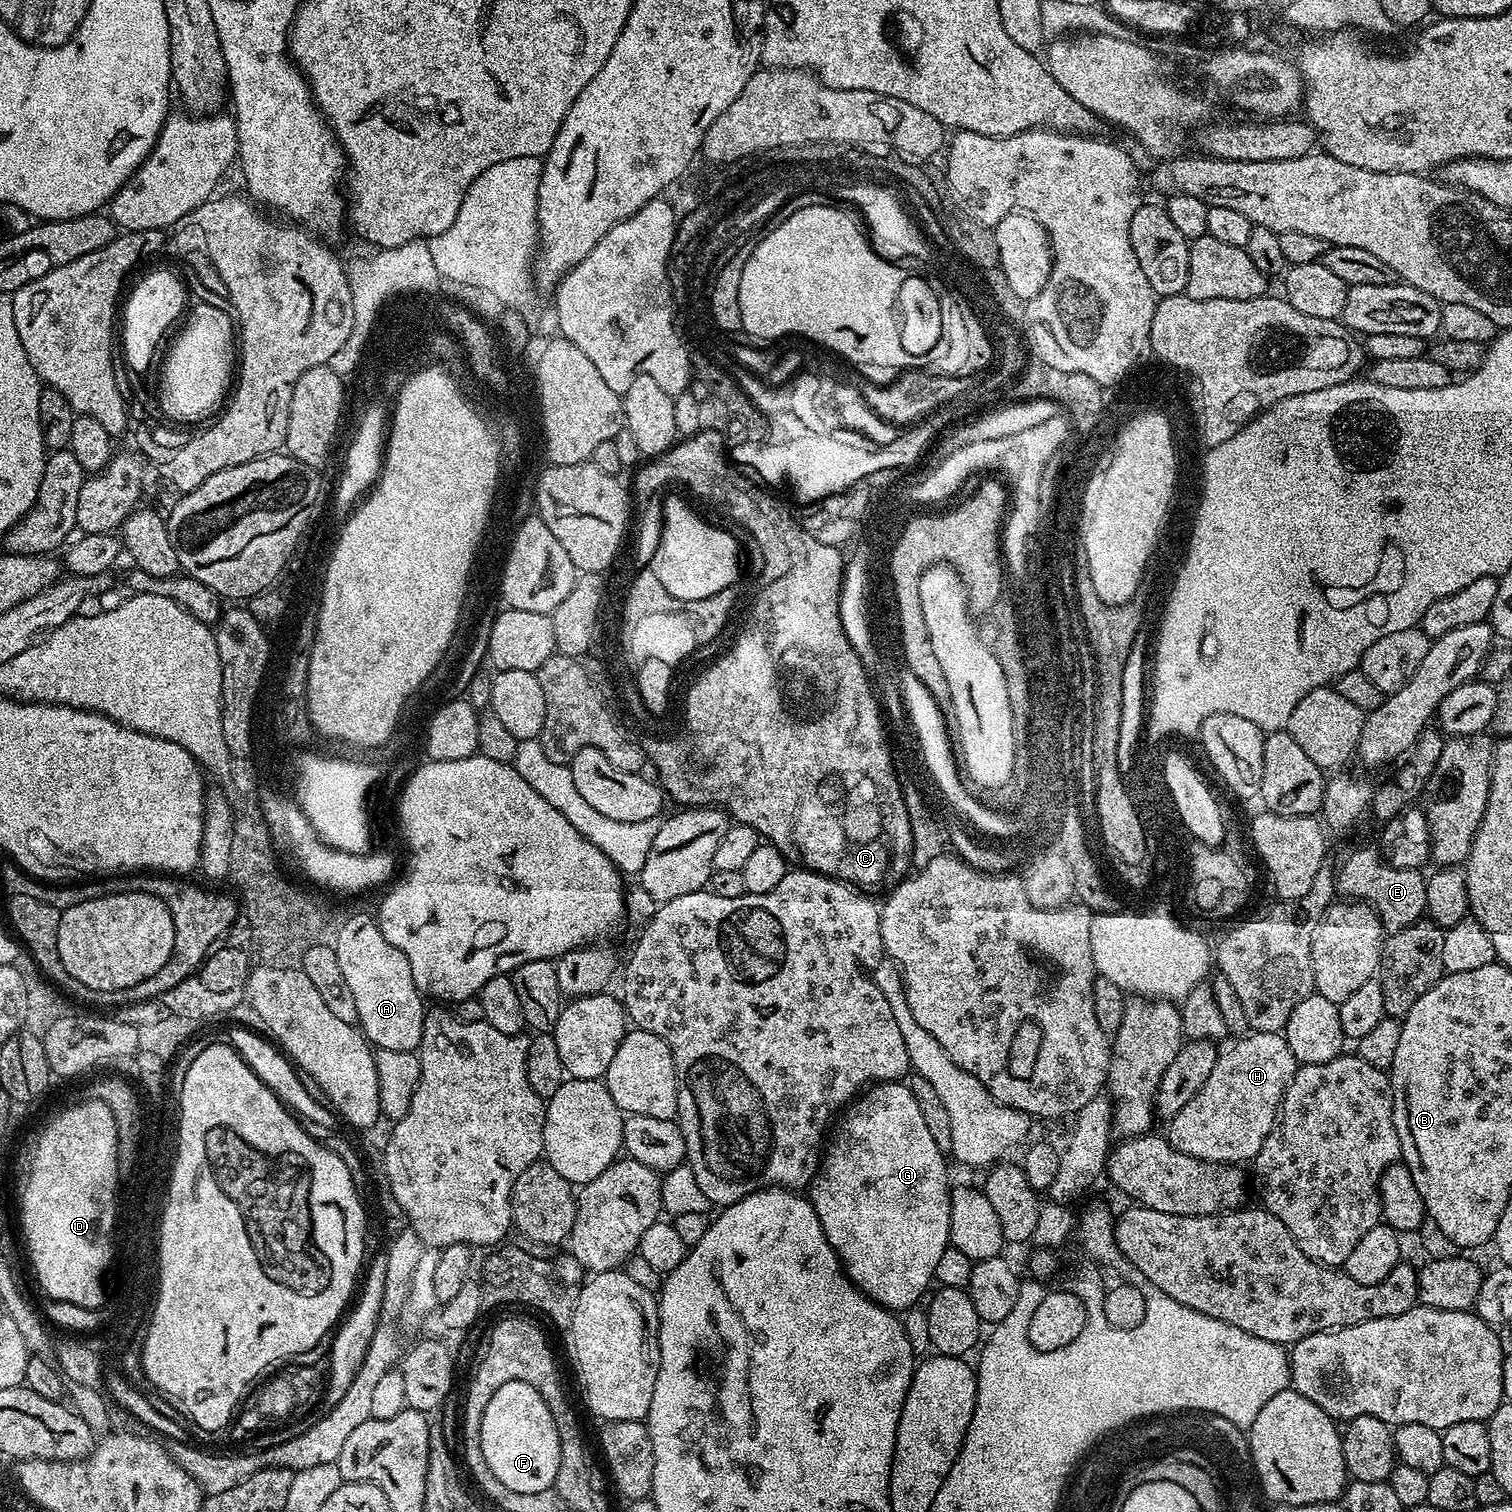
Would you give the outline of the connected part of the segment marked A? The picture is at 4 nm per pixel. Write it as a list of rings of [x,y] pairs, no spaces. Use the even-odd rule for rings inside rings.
[[[364,912],[350,917],[344,925],[341,923],[337,927],[334,947],[338,954],[338,967],[354,993],[358,1010],[356,1024],[368,1043],[386,1050],[416,1052],[422,1038],[426,1000],[416,988],[406,954],[402,954],[398,946],[390,946],[377,917],[367,916]]]

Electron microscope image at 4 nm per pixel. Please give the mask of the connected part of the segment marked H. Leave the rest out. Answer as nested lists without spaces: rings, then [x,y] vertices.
[[[1253,1032],[1239,1037],[1226,1052],[1219,1053],[1217,1062],[1210,1073],[1210,1077],[1206,1080],[1203,1088],[1186,1104],[1182,1106],[1182,1110],[1175,1115],[1175,1118],[1168,1122],[1166,1131],[1166,1139],[1172,1148],[1178,1150],[1179,1153],[1188,1154],[1191,1157],[1198,1158],[1202,1161],[1217,1161],[1219,1164],[1242,1164],[1242,1161],[1253,1161],[1258,1154],[1258,1150],[1262,1148],[1266,1136],[1273,1128],[1273,1122],[1278,1118],[1281,1098],[1284,1097],[1286,1089],[1289,1088],[1293,1076],[1299,1068],[1299,1061],[1294,1058],[1293,1051],[1290,1050],[1289,1043],[1286,1042],[1283,1033],[1279,1032]]]

